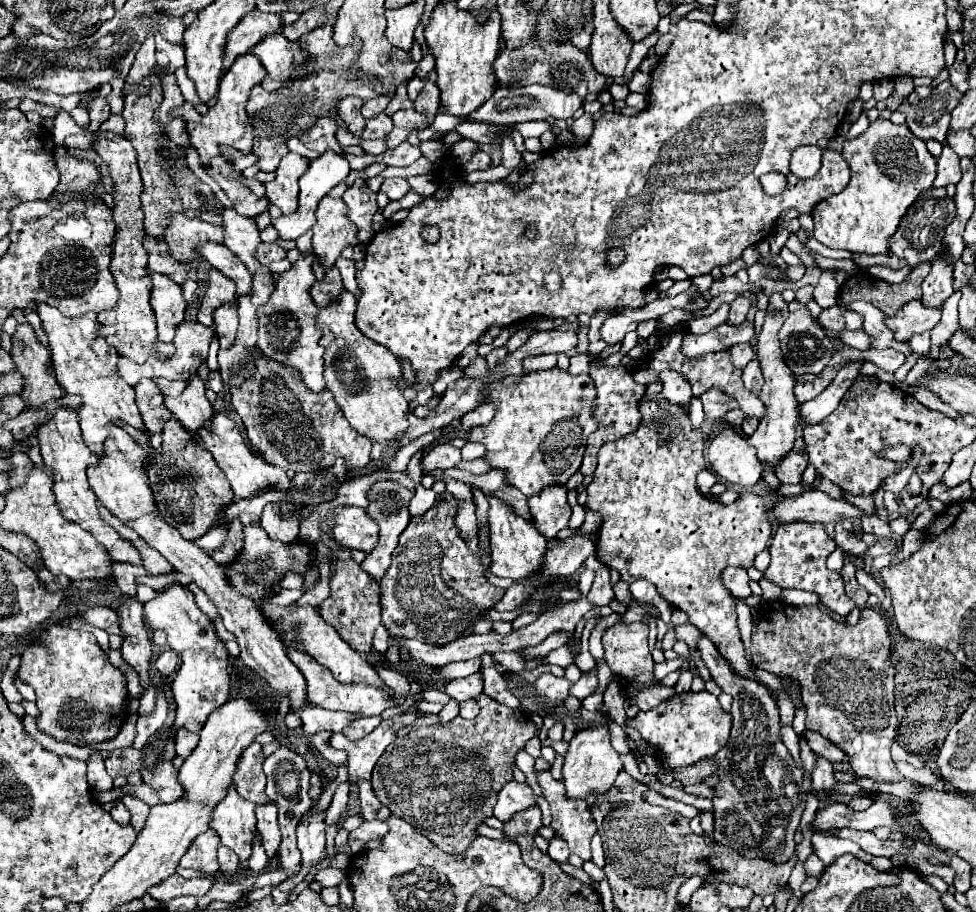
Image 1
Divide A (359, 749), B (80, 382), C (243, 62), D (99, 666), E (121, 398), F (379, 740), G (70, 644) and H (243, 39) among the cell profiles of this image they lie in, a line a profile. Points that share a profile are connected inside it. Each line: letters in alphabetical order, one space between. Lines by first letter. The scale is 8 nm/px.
A F
B E
C
D G
H

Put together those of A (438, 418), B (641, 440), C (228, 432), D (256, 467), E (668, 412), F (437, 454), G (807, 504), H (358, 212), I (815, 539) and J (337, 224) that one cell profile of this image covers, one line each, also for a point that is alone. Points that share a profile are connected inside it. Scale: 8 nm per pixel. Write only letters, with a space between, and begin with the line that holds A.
A
B E
C D
F
G
H
I
J

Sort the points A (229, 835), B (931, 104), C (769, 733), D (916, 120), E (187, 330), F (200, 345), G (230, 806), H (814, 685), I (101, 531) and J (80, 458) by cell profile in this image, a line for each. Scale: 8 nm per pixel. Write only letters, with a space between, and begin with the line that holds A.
A G
B D
C
E F
H
I J

